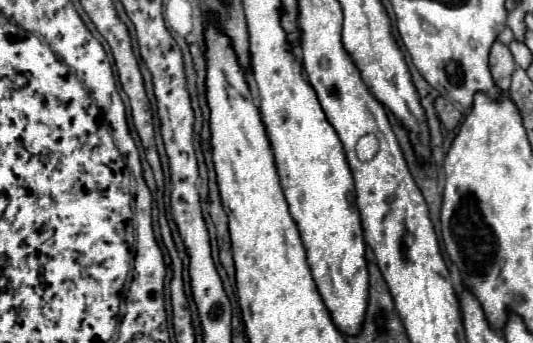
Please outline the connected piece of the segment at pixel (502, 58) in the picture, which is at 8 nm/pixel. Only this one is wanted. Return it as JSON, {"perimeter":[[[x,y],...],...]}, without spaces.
{"perimeter":[[[495,41],[489,53],[489,69],[493,75],[493,81],[501,81],[505,77],[509,77],[515,71],[515,61],[513,55],[509,53],[509,47]]]}

